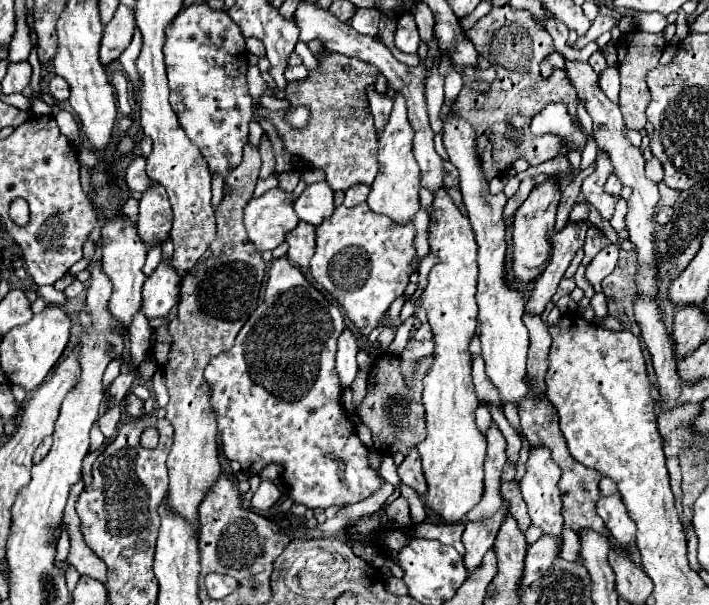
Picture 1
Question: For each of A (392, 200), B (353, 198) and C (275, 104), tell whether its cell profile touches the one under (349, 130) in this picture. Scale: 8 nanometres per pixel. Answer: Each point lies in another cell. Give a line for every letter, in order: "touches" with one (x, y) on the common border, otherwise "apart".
A: touches (377, 159)
B: touches (357, 185)
C: touches (272, 110)

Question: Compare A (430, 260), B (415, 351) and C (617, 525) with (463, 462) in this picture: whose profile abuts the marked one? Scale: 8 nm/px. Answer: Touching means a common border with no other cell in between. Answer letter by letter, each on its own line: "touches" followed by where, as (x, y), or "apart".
A: touches (432, 267)
B: touches (433, 347)
C: apart

